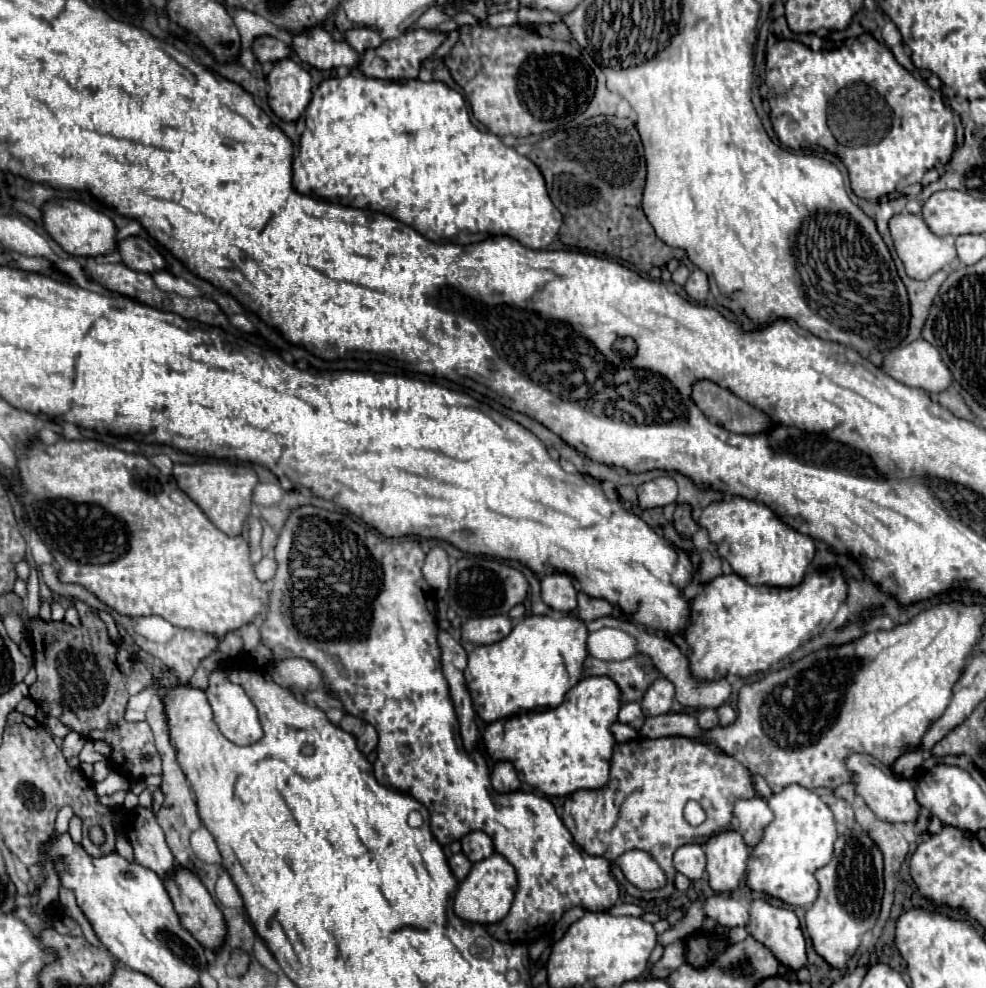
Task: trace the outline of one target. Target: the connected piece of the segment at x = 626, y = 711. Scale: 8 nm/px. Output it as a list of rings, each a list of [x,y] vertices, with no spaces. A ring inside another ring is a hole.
[[[625,703],[619,711],[619,723],[625,723],[633,729],[641,729],[643,727],[643,721],[645,721],[645,715],[641,711],[641,705],[639,703]]]

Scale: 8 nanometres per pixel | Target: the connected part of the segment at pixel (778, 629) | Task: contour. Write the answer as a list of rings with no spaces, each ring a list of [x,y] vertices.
[[[835,567],[835,571],[821,571],[821,573],[819,573],[819,571],[817,571],[817,573],[813,571],[813,573],[809,573],[797,587],[787,587],[787,589],[785,589],[785,587],[771,587],[771,585],[757,585],[757,587],[753,587],[753,585],[749,585],[749,583],[747,583],[741,575],[737,575],[737,573],[719,575],[719,577],[715,577],[711,583],[707,583],[707,585],[705,585],[705,591],[701,591],[701,593],[691,601],[691,625],[689,625],[687,631],[683,633],[685,639],[687,639],[687,643],[689,643],[689,647],[693,649],[693,655],[691,655],[691,671],[693,671],[695,677],[703,677],[705,681],[713,681],[713,679],[715,679],[715,671],[731,673],[731,675],[739,675],[739,677],[747,677],[747,675],[753,675],[753,673],[759,673],[759,671],[767,671],[775,661],[793,655],[805,641],[809,641],[811,637],[823,633],[823,629],[831,623],[831,619],[835,617],[839,605],[841,605],[845,599],[847,599],[847,579],[845,579],[845,575],[843,575],[843,571],[841,571],[839,567]]]

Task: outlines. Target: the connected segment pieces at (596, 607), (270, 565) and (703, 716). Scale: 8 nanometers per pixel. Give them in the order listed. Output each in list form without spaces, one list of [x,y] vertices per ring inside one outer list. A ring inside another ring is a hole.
[[[579,593],[577,601],[579,601],[579,617],[583,621],[593,621],[593,619],[611,615],[611,611],[613,611],[613,607],[611,607],[609,601],[595,599],[595,597],[587,597],[585,593]]]
[[[261,559],[257,565],[255,565],[255,577],[261,581],[261,583],[269,583],[271,577],[275,573],[275,559]]]
[[[703,709],[701,713],[699,713],[699,717],[697,717],[697,723],[699,723],[699,727],[703,729],[703,731],[709,731],[709,729],[713,729],[715,725],[717,725],[717,711],[715,709]]]

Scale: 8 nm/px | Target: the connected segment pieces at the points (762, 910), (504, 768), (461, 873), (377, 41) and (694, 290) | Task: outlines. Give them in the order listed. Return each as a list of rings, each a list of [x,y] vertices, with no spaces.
[[[753,899],[751,907],[749,907],[749,933],[763,943],[765,947],[769,947],[773,951],[773,955],[787,965],[789,969],[797,971],[799,967],[807,965],[807,955],[805,955],[805,937],[799,925],[797,915],[791,909],[785,907],[775,907],[763,899]]]
[[[499,761],[493,765],[491,773],[491,783],[495,791],[507,793],[507,791],[517,791],[519,789],[519,777],[515,773],[515,767],[509,761]]]
[[[457,853],[457,855],[449,857],[449,867],[451,867],[455,879],[463,881],[463,877],[467,877],[467,873],[471,871],[471,861],[467,861],[467,857],[463,857],[463,853]]]
[[[359,27],[359,29],[349,29],[343,35],[343,41],[349,43],[357,53],[363,53],[371,47],[379,47],[381,45],[381,35],[377,29],[369,29],[369,27]]]
[[[695,269],[687,283],[685,283],[685,291],[691,299],[695,301],[705,301],[707,295],[709,295],[709,281],[707,281],[707,273],[701,271],[701,269]]]

